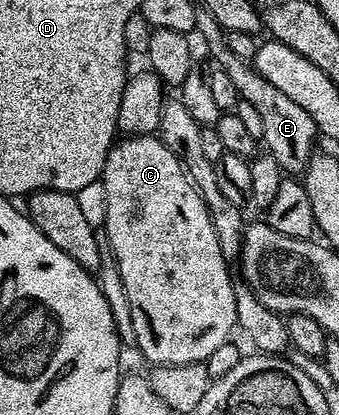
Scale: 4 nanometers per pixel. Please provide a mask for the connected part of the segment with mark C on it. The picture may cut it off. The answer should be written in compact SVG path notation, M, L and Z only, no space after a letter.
M156 135L129 136L121 138L114 143L107 154L105 169L101 171L101 185L107 190L107 218L103 225L103 236L109 239L108 251L113 253L113 261L117 263L119 278L123 282L123 290L127 290L127 302L131 310L131 326L135 330L135 348L146 356L150 365L159 364L200 364L206 360L213 351L219 350L230 339L229 336L237 328L237 315L235 314L235 283L234 277L229 277L230 261L223 254L219 246L219 238L215 234L215 226L209 217L209 211L200 190L193 185L189 173L181 159L168 148Z

